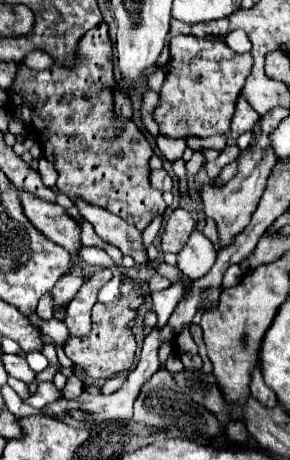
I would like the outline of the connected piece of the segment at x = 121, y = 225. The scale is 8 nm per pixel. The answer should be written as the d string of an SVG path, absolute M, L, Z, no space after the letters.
M75 199L73 203L79 209L81 217L93 225L95 233L105 243L115 245L123 255L133 257L139 265L151 265L141 241L141 233L133 225L127 225L121 217L103 211L101 207L93 207L91 203L83 203L81 199Z

